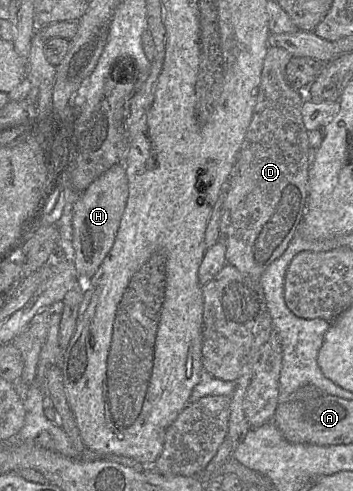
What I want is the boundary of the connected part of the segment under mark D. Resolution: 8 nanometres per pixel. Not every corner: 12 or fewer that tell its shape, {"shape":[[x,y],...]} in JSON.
{"shape":[[268,48],[226,186],[227,264],[260,280],[305,213],[293,56]]}

